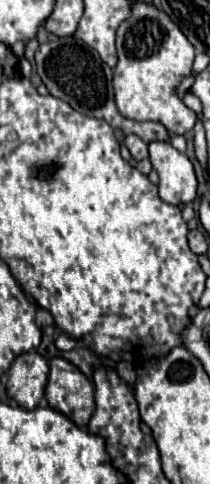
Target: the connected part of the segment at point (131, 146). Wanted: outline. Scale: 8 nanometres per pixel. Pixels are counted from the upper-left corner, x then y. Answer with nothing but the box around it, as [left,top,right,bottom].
[124,134,148,160]

